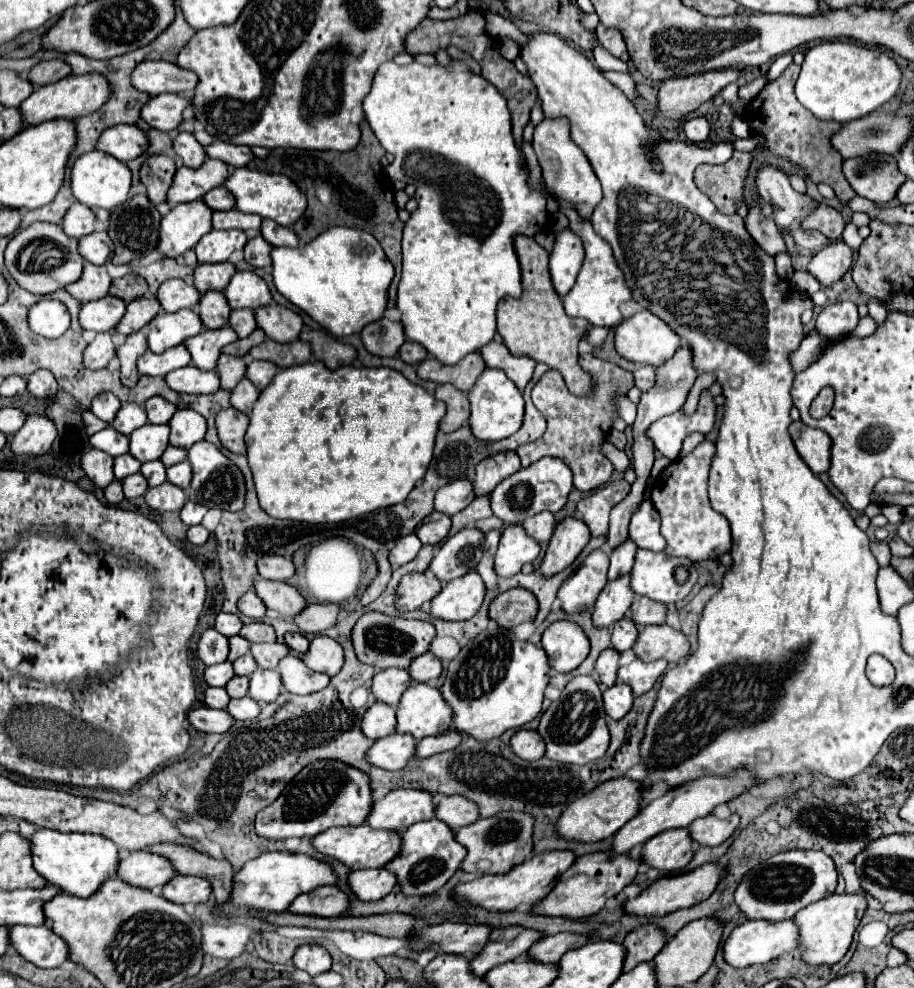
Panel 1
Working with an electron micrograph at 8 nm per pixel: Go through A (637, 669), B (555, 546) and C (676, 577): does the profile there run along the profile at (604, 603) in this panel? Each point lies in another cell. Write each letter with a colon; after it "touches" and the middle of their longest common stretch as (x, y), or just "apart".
A: apart
B: apart
C: touches (631, 586)

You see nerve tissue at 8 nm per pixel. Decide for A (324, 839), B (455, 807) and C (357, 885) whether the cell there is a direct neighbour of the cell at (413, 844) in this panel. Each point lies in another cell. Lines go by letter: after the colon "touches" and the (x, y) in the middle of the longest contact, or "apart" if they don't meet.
A: touches (398, 851)
B: touches (445, 823)
C: touches (394, 875)

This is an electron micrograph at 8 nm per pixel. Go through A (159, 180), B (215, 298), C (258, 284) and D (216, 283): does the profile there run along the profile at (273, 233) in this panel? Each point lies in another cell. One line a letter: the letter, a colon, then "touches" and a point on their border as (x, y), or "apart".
A: apart
B: apart
C: apart
D: apart

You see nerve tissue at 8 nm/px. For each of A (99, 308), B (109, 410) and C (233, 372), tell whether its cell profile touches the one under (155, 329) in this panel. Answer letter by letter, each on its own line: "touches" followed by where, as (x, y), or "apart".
A: apart
B: apart
C: apart

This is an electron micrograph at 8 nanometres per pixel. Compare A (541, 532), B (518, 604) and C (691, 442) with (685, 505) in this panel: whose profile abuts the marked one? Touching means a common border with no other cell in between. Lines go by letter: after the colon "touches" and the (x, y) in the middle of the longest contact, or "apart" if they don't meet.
A: apart
B: apart
C: touches (692, 449)

